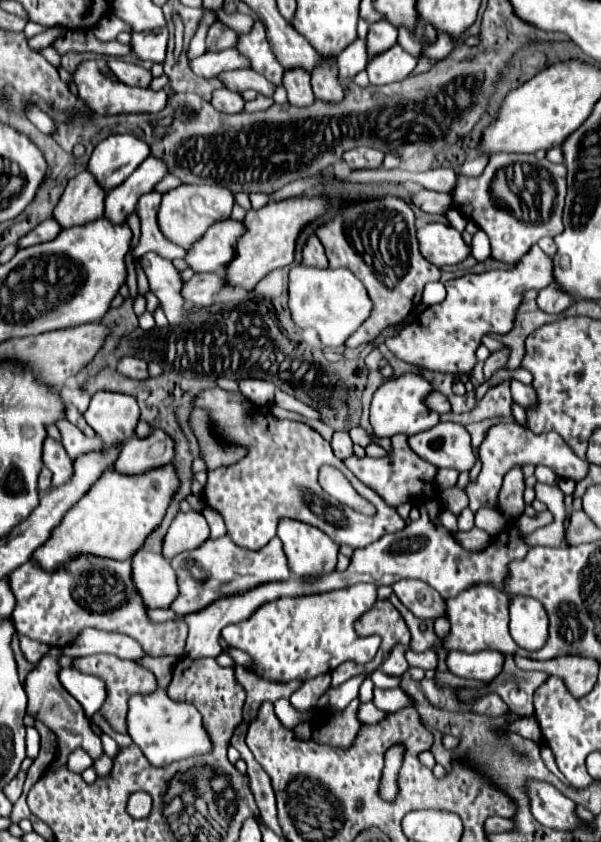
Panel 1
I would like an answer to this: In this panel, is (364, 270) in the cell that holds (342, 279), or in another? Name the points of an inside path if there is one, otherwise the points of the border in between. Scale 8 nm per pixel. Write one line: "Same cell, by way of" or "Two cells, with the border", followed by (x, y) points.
Two cells, with the border (329, 266), (332, 269), (346, 268), (352, 271), (362, 281), (371, 302), (374, 304), (368, 320), (362, 323), (362, 326), (346, 341), (345, 345)

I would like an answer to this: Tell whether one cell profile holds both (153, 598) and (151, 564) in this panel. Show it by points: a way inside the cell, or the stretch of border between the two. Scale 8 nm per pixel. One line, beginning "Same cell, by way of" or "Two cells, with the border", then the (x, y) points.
Same cell, by way of (145, 581)

